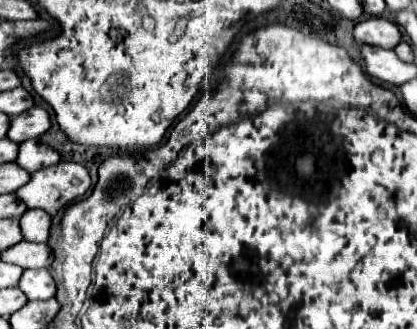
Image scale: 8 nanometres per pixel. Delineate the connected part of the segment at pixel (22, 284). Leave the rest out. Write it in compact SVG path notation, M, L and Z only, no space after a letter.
M25 270L19 280L19 290L29 300L49 300L55 296L55 282L49 270Z

